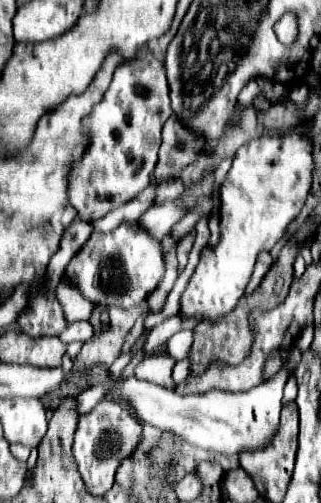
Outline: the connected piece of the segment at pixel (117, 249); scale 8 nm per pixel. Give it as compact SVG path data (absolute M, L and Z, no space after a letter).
M136 222L132 232L128 226L120 226L110 234L94 232L84 248L72 258L66 272L90 302L132 308L160 286L164 278L164 254L160 242L150 238Z

